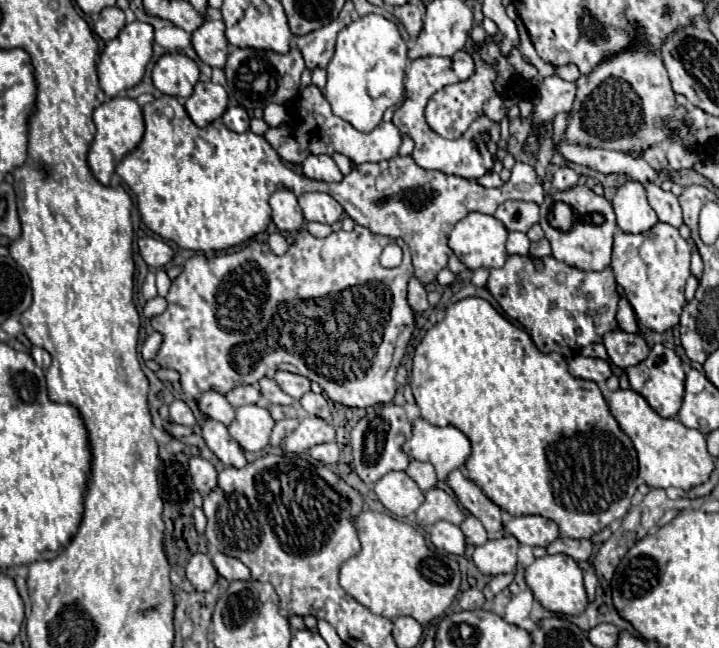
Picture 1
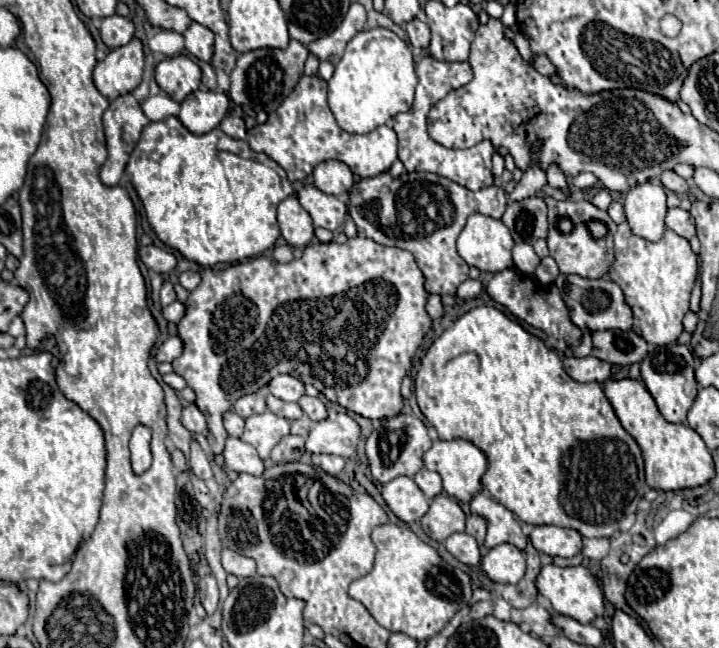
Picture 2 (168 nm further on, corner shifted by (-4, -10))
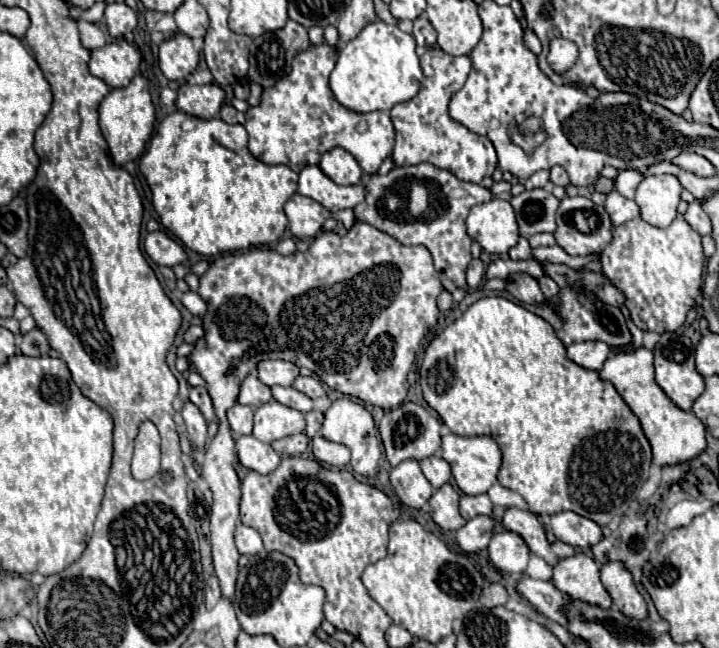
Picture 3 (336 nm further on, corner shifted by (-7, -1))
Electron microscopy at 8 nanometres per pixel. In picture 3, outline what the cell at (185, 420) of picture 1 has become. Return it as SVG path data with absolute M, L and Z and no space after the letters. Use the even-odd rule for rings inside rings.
M193 387L191 393L189 393L189 401L199 407L201 415L205 417L205 421L213 421L215 419L213 403L211 403L211 397L209 397L209 393L207 393L205 387Z

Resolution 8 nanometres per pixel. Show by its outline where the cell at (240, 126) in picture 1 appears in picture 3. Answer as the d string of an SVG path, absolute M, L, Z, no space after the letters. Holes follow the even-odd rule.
M223 105L219 117L227 123L243 123L243 115L233 107L233 105Z

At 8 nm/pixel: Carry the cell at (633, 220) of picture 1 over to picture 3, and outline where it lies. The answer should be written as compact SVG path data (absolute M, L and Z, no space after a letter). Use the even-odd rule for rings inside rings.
M673 175L645 177L635 191L635 203L639 205L641 219L653 227L669 227L677 217L681 189L681 183Z

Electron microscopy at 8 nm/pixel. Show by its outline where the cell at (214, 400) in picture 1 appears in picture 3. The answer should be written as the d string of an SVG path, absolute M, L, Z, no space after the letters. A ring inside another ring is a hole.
M235 403L229 411L227 411L227 419L231 429L237 435L251 435L253 429L253 409L241 403Z

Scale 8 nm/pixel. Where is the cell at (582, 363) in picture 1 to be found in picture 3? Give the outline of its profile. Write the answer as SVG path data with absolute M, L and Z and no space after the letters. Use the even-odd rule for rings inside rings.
M583 341L583 343L571 343L567 347L567 357L581 365L583 369L591 369L591 371L601 371L603 363L609 357L609 347L601 341Z

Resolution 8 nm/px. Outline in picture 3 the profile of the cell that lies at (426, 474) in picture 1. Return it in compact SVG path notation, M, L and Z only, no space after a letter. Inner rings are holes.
M433 455L433 457L423 459L419 465L421 465L423 475L427 477L427 481L429 481L435 489L439 489L441 485L445 485L445 483L451 481L451 467L449 467L447 461L441 459L439 455Z

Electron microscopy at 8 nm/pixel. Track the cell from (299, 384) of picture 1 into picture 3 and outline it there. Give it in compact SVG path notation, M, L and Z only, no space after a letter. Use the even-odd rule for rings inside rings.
M261 361L257 365L259 379L265 385L293 385L299 377L299 367L289 361Z

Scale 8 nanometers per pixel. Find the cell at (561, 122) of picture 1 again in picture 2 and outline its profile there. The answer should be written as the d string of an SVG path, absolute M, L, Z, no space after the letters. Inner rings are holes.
M550 166L546 170L546 176L548 176L548 184L552 188L560 188L560 190L566 190L568 188L568 182L566 182L566 176L556 168L556 166Z

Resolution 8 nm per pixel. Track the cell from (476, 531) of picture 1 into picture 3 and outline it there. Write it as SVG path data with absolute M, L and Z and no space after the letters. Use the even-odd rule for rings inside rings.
M463 495L461 503L459 503L459 509L461 509L463 519L469 521L469 519L473 519L477 515L491 515L493 505L491 505L491 501L489 501L487 495L475 495L475 497Z

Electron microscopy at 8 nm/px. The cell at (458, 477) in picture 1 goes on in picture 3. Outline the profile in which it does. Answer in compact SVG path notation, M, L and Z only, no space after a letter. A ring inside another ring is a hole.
M509 507L503 513L503 527L507 531L513 531L517 535L523 537L523 541L529 545L531 553L545 559L549 565L555 565L557 561L575 555L575 549L567 543L553 543L549 545L545 539L545 529L539 523L539 519L527 511L527 509L517 509L517 507Z

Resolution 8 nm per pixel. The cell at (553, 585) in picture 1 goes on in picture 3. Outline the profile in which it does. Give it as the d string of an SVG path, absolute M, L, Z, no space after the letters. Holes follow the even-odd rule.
M577 553L573 557L561 559L553 567L551 583L559 591L569 595L571 599L577 599L589 605L597 605L603 609L611 607L611 597L601 583L599 567L585 553Z

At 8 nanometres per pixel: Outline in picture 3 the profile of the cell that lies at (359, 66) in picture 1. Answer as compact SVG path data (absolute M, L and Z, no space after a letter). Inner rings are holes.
M373 21L361 29L361 33L345 43L339 51L337 65L331 73L329 87L335 99L355 113L389 111L401 101L409 101L421 87L421 67L415 53L415 39L403 33L397 25L387 25L385 21Z

